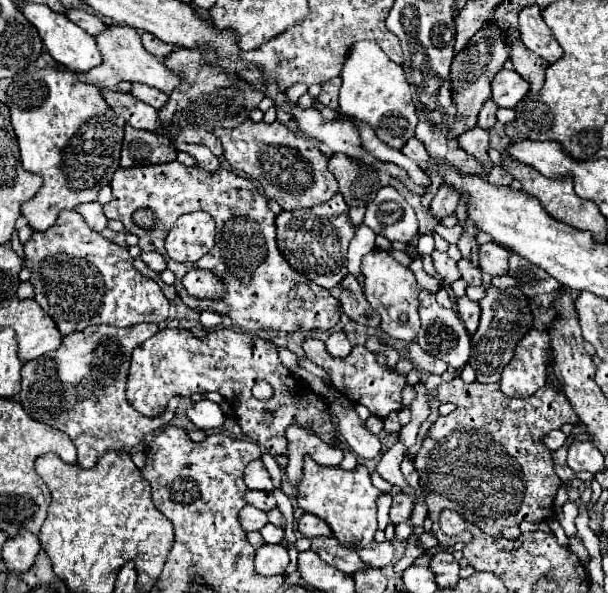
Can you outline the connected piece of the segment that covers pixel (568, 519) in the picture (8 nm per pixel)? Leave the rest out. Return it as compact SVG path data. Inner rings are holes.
M568 501L568 503L562 507L562 515L556 517L556 519L560 521L560 525L564 527L564 531L566 531L568 537L578 537L576 527L574 527L574 517L576 517L576 503L572 503L572 501Z

